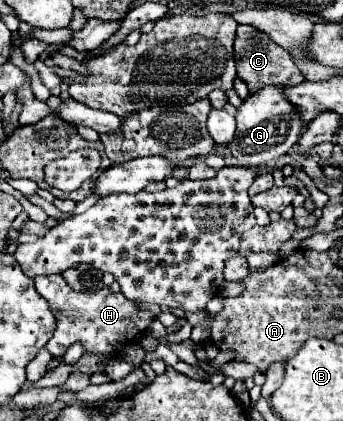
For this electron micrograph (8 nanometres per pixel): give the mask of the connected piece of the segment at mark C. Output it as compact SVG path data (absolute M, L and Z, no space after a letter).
M250 24L238 26L238 30L236 30L234 60L236 60L238 76L246 82L246 86L248 86L250 92L258 92L260 88L264 88L268 84L296 86L296 84L300 84L300 82L306 80L302 76L302 72L296 68L296 64L292 62L292 58L288 56L288 52L282 50L282 48L278 48L278 44L272 42L272 40L268 40L268 36L264 36L262 32L256 32L256 28L252 28Z

